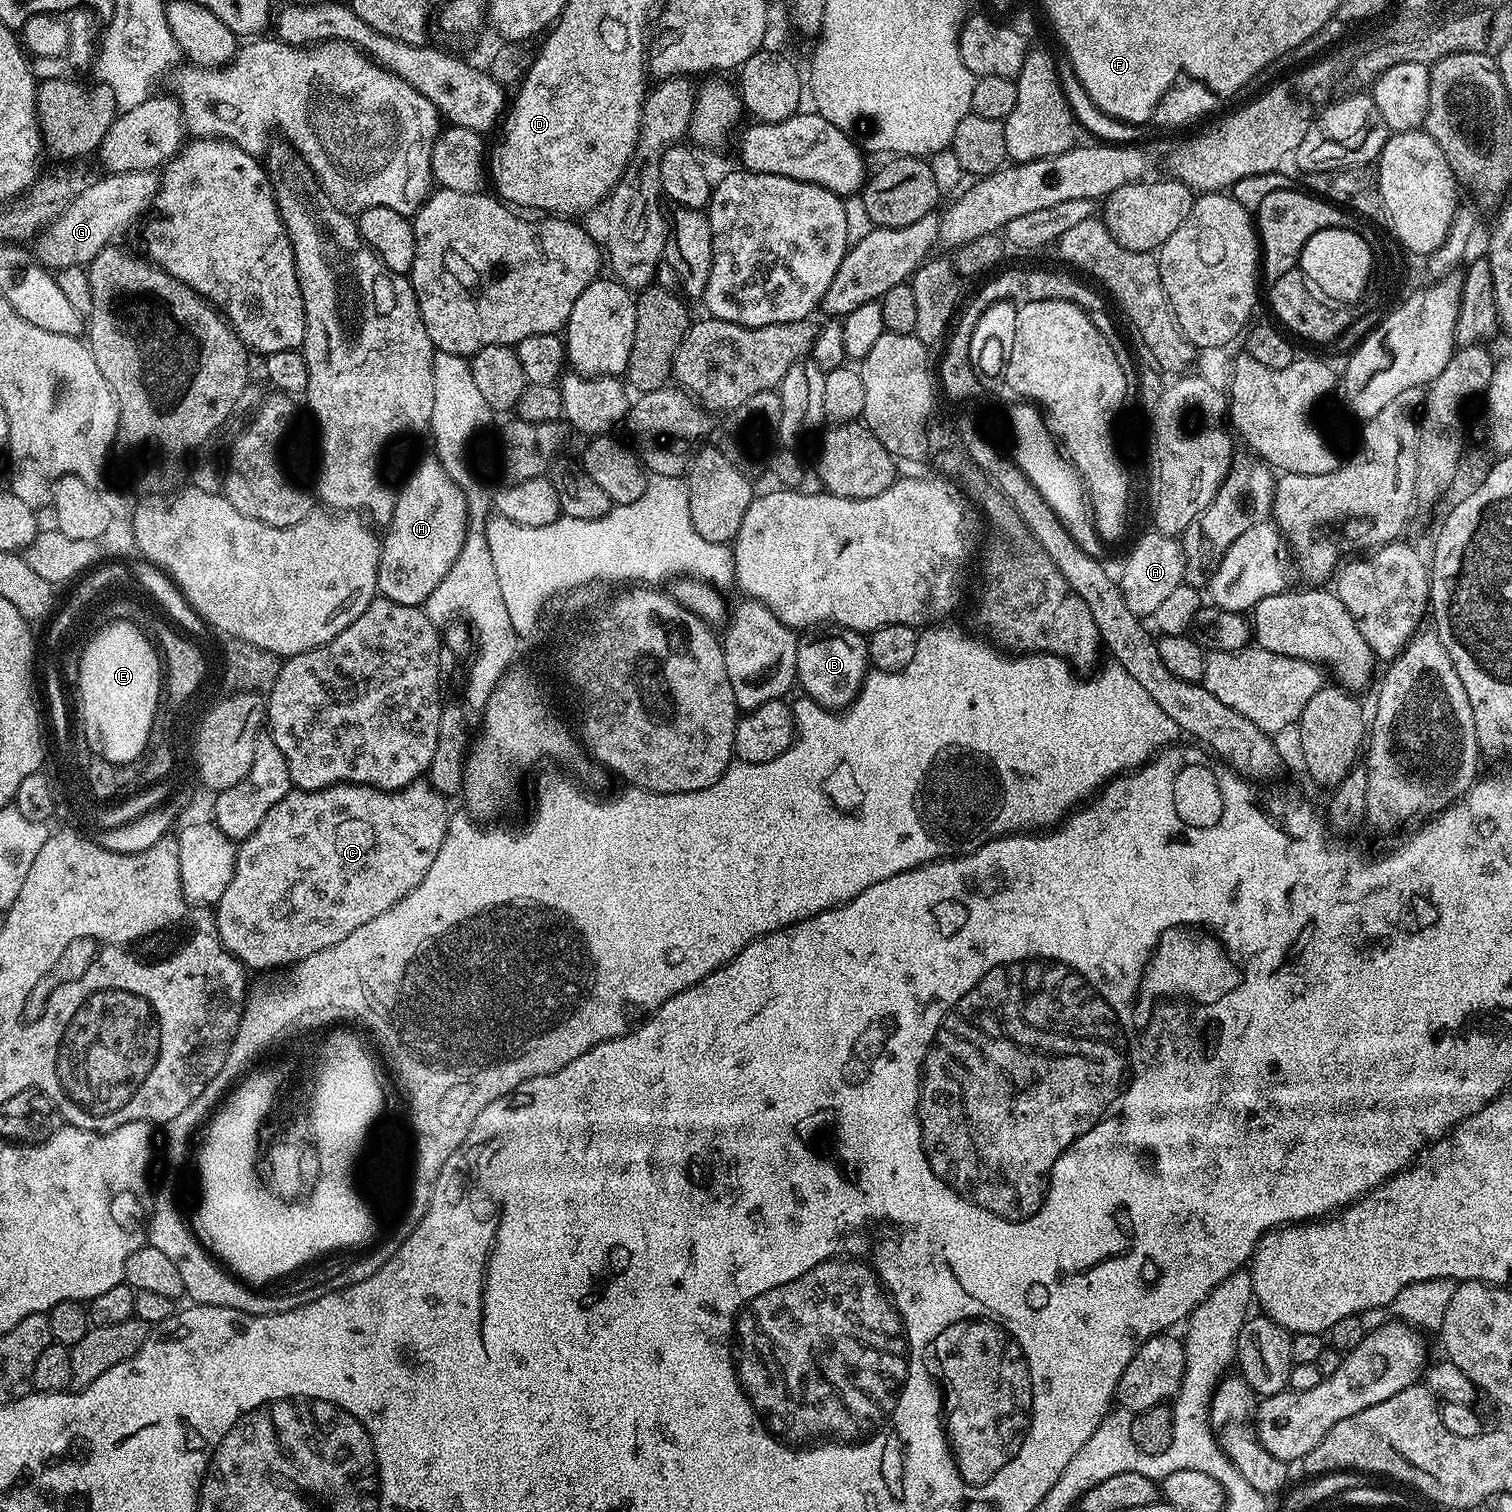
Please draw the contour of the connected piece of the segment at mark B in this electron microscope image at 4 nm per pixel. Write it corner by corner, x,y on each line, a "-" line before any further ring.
826,624
807,629
797,639
796,649
796,679
799,687
804,687
803,695
829,710
847,708
860,692
864,677
870,668
868,636
863,632
855,632
853,628

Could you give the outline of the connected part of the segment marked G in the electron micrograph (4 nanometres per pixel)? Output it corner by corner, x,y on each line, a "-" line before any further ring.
114,172
101,175
101,180
89,183
71,207
49,224
35,241
34,255
45,268
55,270
66,266
85,266
104,248
111,236
128,228
144,211
149,211
158,191
158,176
150,172

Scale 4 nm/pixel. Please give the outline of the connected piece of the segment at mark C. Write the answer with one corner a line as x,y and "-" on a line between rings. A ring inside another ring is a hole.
424,778
399,788
397,792
384,792
381,788
370,787
369,784
332,784
329,788
319,788
313,792
288,792
286,798
275,804
270,814
266,814
266,818
262,818
258,830
239,841
234,878
230,878
230,886
226,886
222,898
214,905
216,929
222,946
232,956
239,958
245,969
253,970
252,968
278,968
282,964
295,966
310,954
326,950
334,946
334,942
342,942
342,938
346,938
346,934
354,934
358,926
366,926
366,922
386,914
386,910
406,898
406,894
410,894
410,890
417,888
422,878
426,878
426,870
430,870
434,858
438,858
438,850
442,850
442,842
448,833
448,804
445,796

